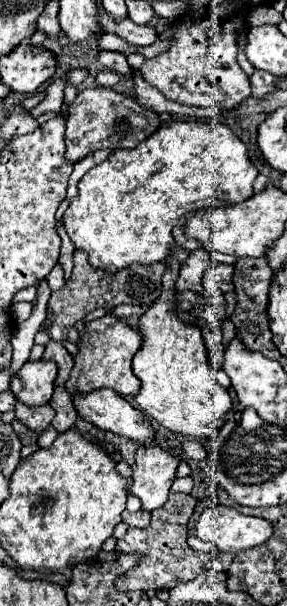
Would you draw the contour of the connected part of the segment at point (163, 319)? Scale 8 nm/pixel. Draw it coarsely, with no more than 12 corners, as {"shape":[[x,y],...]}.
{"shape":[[186,250],[166,258],[162,294],[140,316],[132,370],[140,410],[208,438],[232,398],[200,328],[178,318]]}

